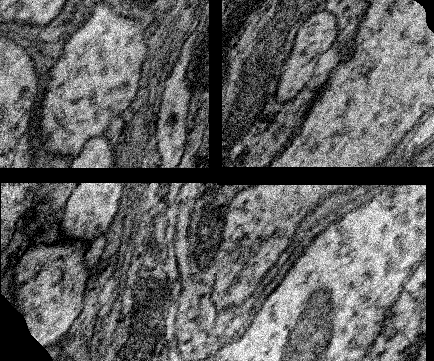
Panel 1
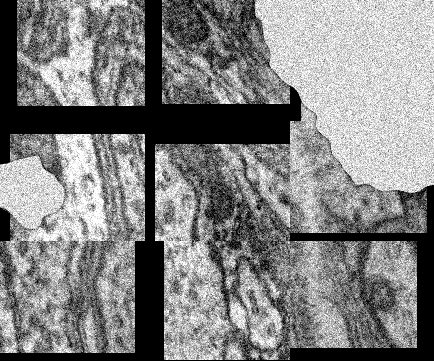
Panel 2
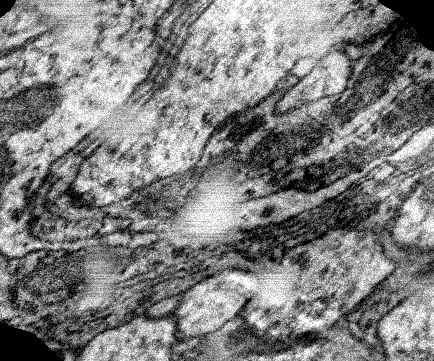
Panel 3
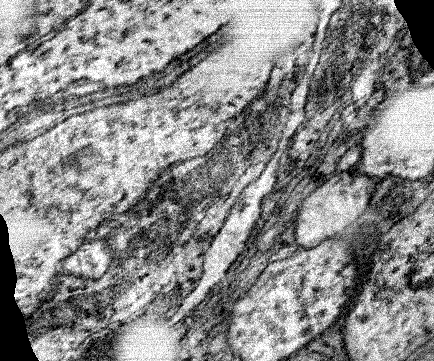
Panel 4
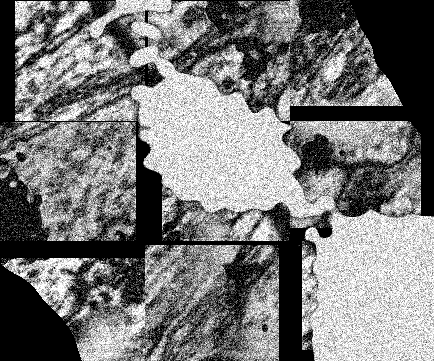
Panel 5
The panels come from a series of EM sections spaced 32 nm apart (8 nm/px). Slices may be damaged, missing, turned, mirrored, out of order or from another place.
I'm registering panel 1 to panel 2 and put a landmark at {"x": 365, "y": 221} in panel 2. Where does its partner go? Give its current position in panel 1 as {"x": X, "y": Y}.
{"x": 132, "y": 25}

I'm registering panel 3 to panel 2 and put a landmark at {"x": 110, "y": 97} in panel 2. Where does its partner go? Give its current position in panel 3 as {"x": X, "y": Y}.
{"x": 84, "y": 157}

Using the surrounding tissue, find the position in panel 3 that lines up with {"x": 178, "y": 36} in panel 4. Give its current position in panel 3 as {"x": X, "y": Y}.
{"x": 85, "y": 110}

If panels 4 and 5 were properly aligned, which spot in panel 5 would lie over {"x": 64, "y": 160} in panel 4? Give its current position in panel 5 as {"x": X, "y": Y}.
{"x": 68, "y": 157}

